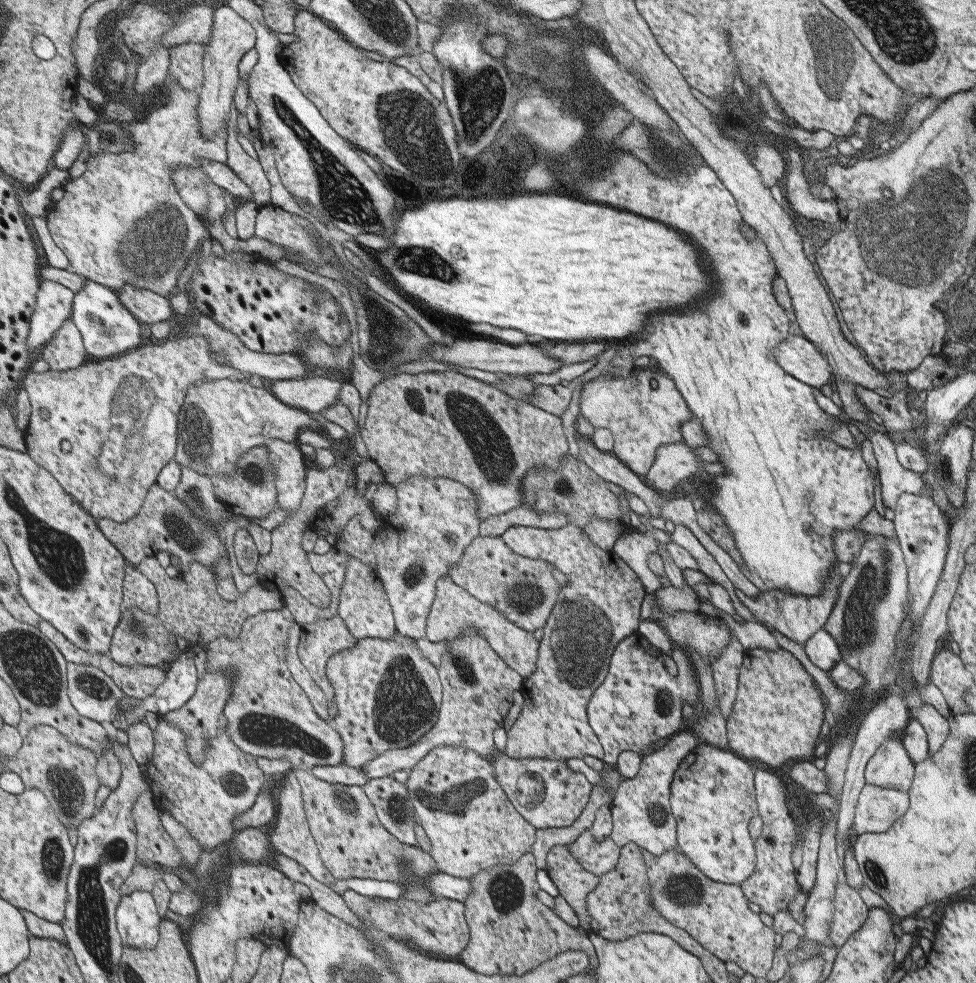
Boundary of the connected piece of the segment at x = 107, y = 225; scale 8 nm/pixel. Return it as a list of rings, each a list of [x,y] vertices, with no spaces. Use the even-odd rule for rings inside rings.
[[[166,80],[168,103],[156,108],[145,122],[132,122],[130,132],[136,140],[134,152],[114,152],[98,154],[88,161],[86,172],[66,184],[66,196],[54,203],[48,220],[56,242],[70,257],[74,272],[84,275],[89,280],[122,290],[125,286],[136,285],[157,294],[169,297],[180,290],[180,274],[188,270],[192,252],[200,242],[212,238],[208,225],[183,199],[179,187],[175,185],[175,170],[180,165],[200,167],[201,160],[229,162],[229,129],[207,140],[203,135],[199,106],[201,95],[188,90],[180,82]]]

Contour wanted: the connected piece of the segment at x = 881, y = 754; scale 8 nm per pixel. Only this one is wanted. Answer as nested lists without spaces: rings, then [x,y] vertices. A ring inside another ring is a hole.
[[[898,737],[882,744],[864,770],[866,783],[907,793],[913,785],[914,772],[915,764]]]

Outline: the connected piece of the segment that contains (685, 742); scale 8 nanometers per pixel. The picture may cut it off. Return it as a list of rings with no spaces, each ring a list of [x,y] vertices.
[[[692,731],[675,733],[657,748],[643,754],[640,771],[634,778],[624,778],[610,804],[614,822],[610,840],[624,846],[630,842],[660,856],[667,850],[679,849],[677,822],[671,808],[671,785],[682,762],[701,744]]]

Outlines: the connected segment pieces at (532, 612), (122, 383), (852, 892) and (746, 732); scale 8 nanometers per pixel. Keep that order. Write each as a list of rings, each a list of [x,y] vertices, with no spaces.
[[[480,536],[476,537],[472,546],[468,547],[463,561],[452,566],[449,576],[474,598],[501,612],[518,628],[534,632],[546,625],[557,601],[565,593],[551,573],[554,572],[554,568],[548,562],[516,554],[505,542],[502,542],[501,536]]]
[[[205,336],[181,337],[164,340],[162,345],[146,345],[140,350],[115,358],[86,363],[68,371],[29,371],[24,379],[30,394],[32,415],[27,428],[27,451],[40,466],[53,472],[68,493],[84,504],[98,520],[113,519],[124,523],[140,515],[146,506],[152,487],[160,485],[160,475],[176,458],[180,440],[180,412],[186,404],[189,388],[207,380],[248,380],[254,374],[242,372],[235,366],[215,359],[211,341]]]
[[[844,879],[837,882],[835,915],[829,937],[836,947],[841,947],[865,923],[869,908],[857,889],[850,887]]]
[[[750,648],[741,672],[741,686],[733,714],[726,718],[728,748],[737,755],[770,767],[782,766],[790,758],[810,756],[824,722],[822,694],[791,652],[782,648]]]

